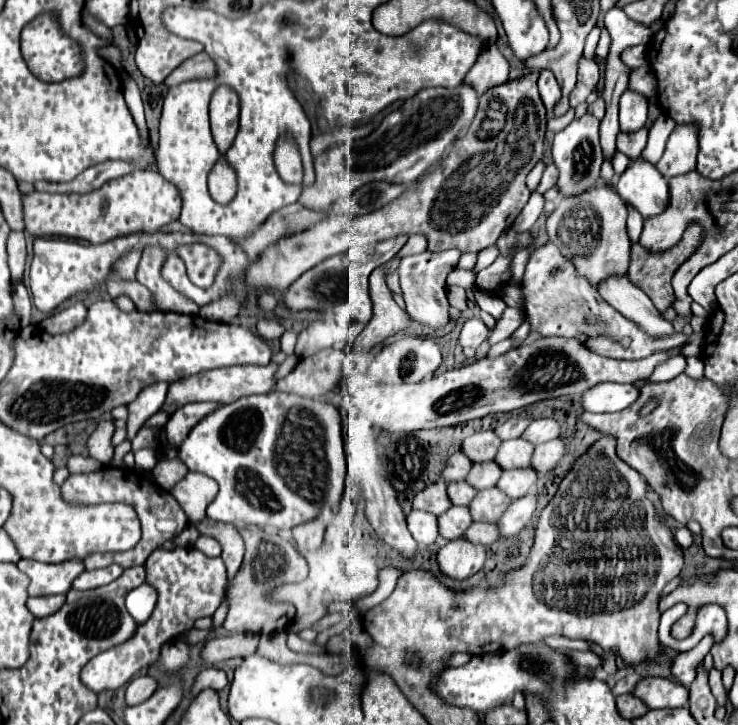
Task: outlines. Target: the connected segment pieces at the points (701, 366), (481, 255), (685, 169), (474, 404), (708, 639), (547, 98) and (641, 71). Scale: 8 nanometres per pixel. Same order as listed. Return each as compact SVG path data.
M687 357L687 369L685 369L685 373L691 377L691 379L703 379L705 375L703 375L703 371L705 371L705 363L703 363L703 359L699 359L699 357Z
M491 245L491 247L483 249L483 251L479 251L479 253L477 253L477 263L475 263L473 271L477 273L479 269L489 267L489 265L491 265L491 263L497 259L497 255L499 255L499 251L497 251L497 247L495 247L495 245Z
M677 125L669 135L667 149L657 163L657 169L663 171L665 179L673 179L675 175L685 175L695 169L697 163L697 127Z
M539 337L497 357L487 355L471 365L439 373L429 381L413 385L385 385L385 405L381 405L385 409L379 409L379 415L375 415L373 421L391 433L459 425L491 413L509 413L545 399L581 395L595 387L595 383L637 383L647 379L655 365L681 353L681 349L683 347L659 351L641 361L619 361L589 351L575 337Z
M705 635L695 649L691 649L691 651L687 651L687 653L681 653L681 655L677 655L677 657L673 659L673 677L675 677L681 685L689 687L689 685L693 683L697 663L707 655L707 651L713 647L713 643L715 643L715 641L713 641L713 635Z
M541 71L541 77L539 77L539 93L541 93L541 99L543 99L543 105L547 109L547 113L551 115L555 103L561 99L561 89L553 77L551 71Z
M651 67L633 69L629 73L629 87L627 89L651 99L655 95L655 91L657 91L657 83L655 83L655 75L653 75Z

